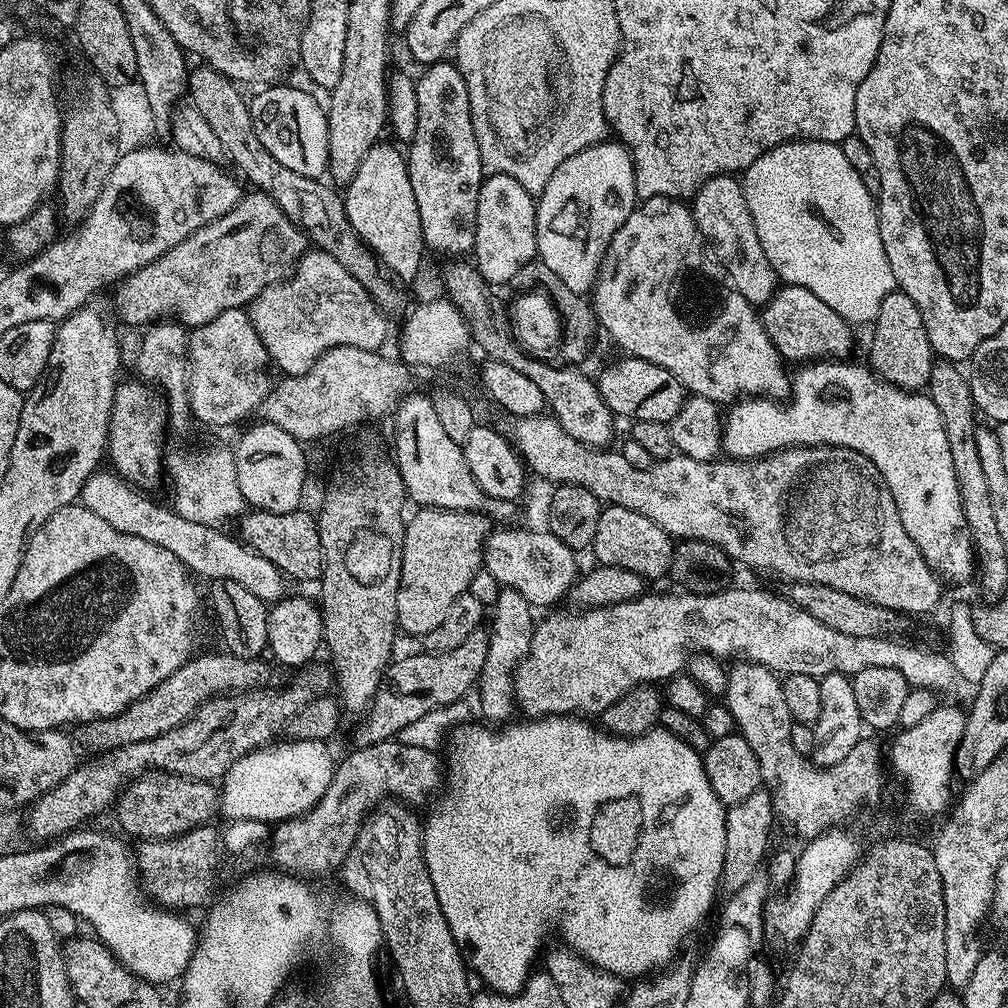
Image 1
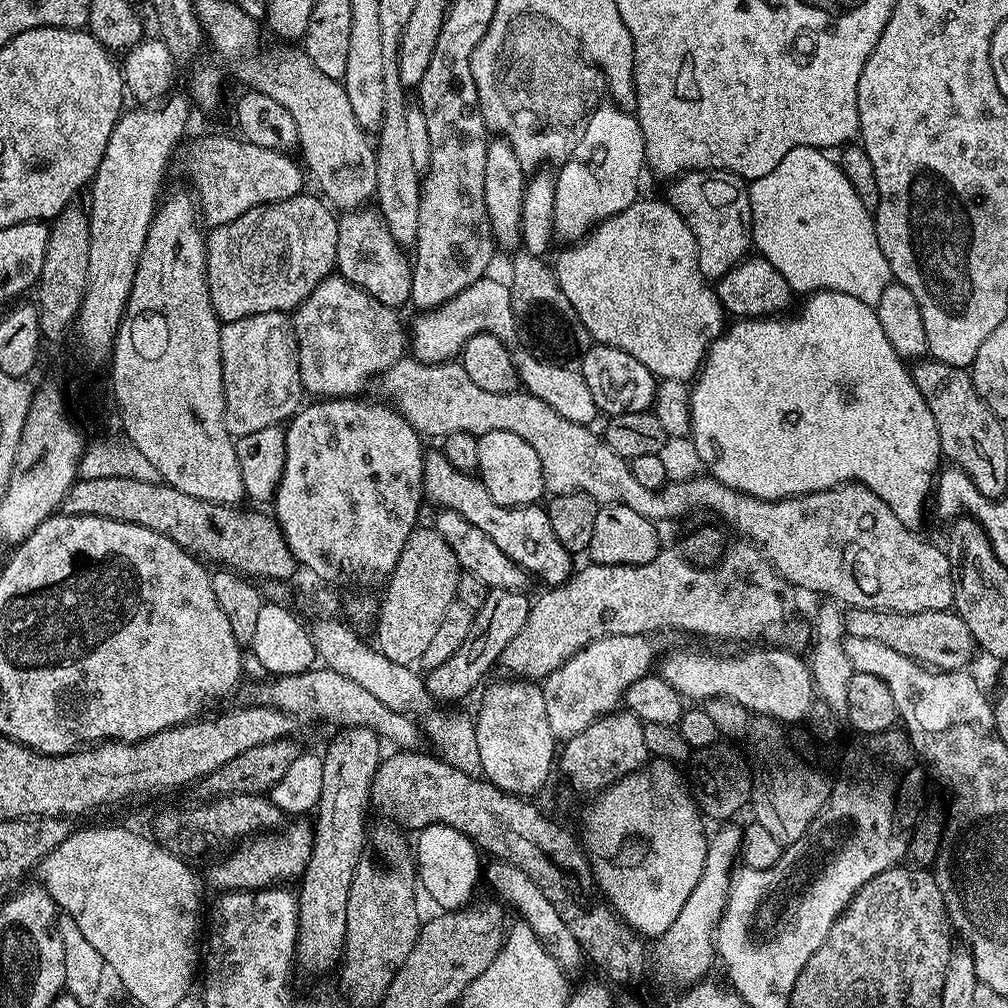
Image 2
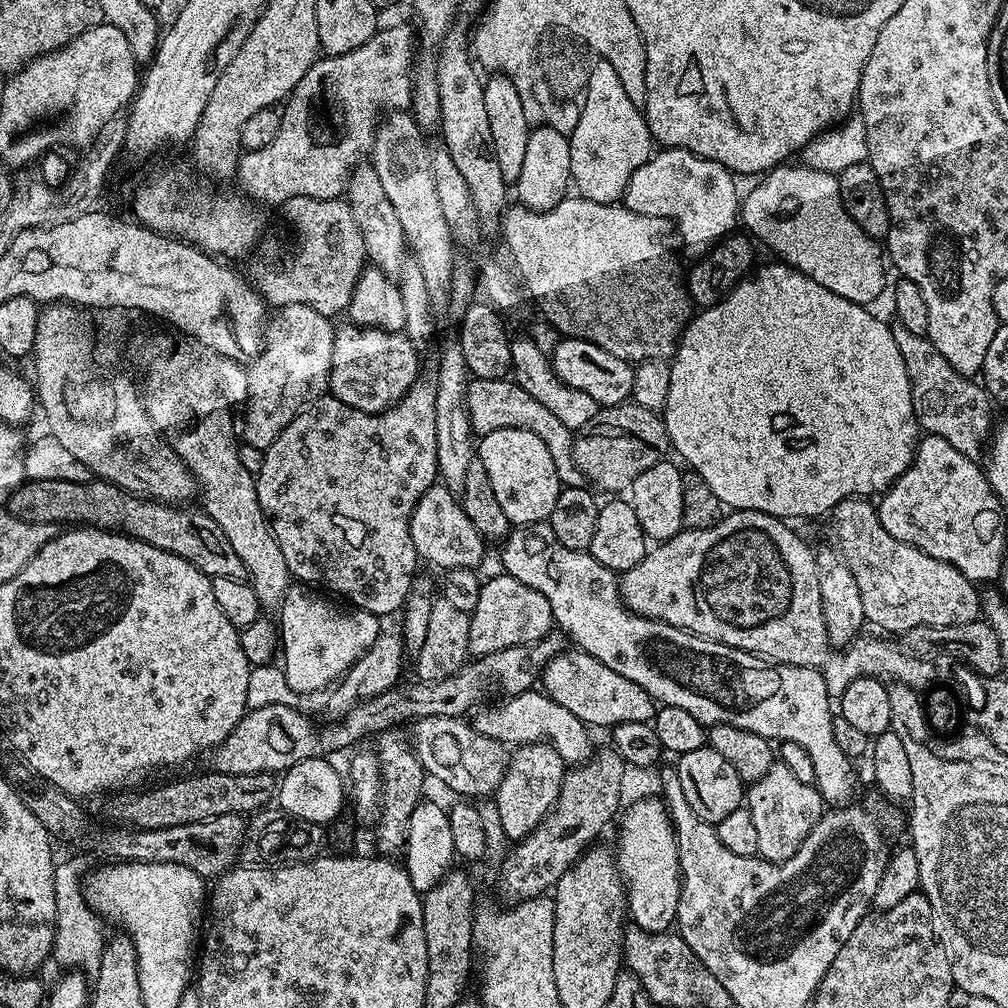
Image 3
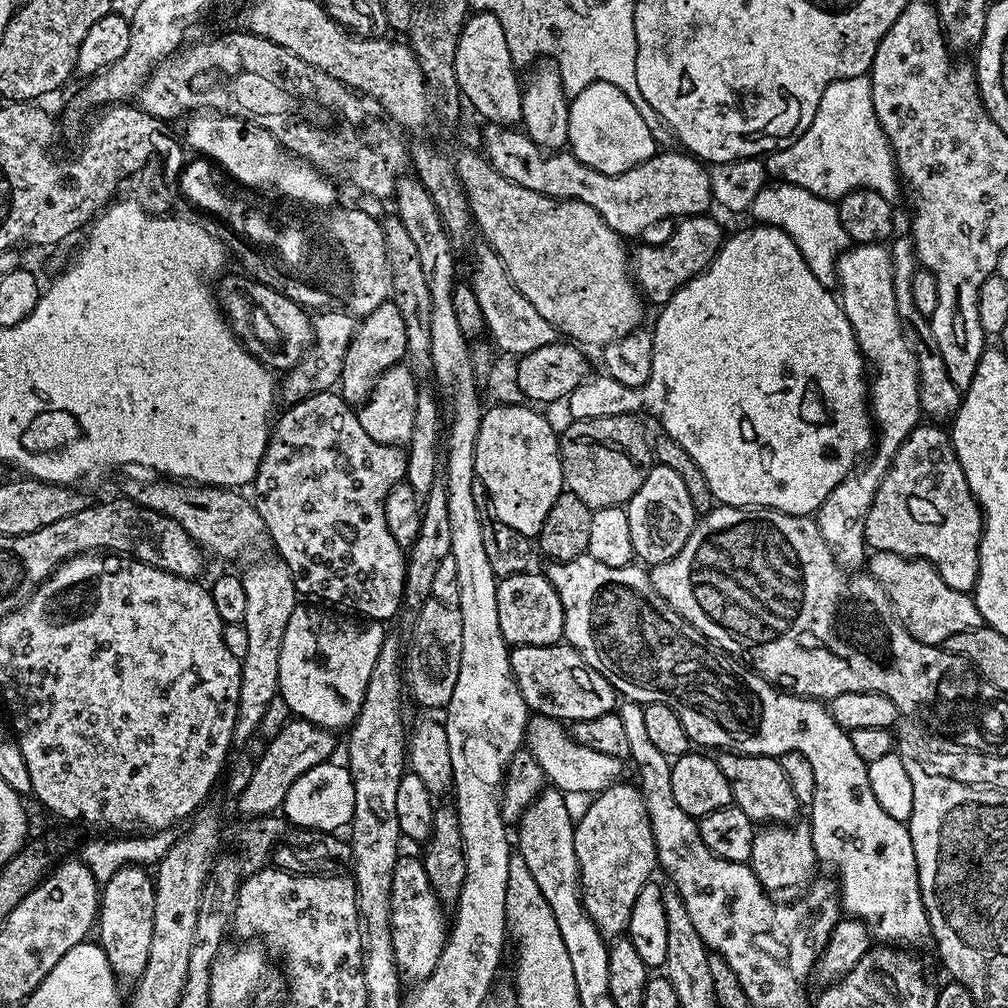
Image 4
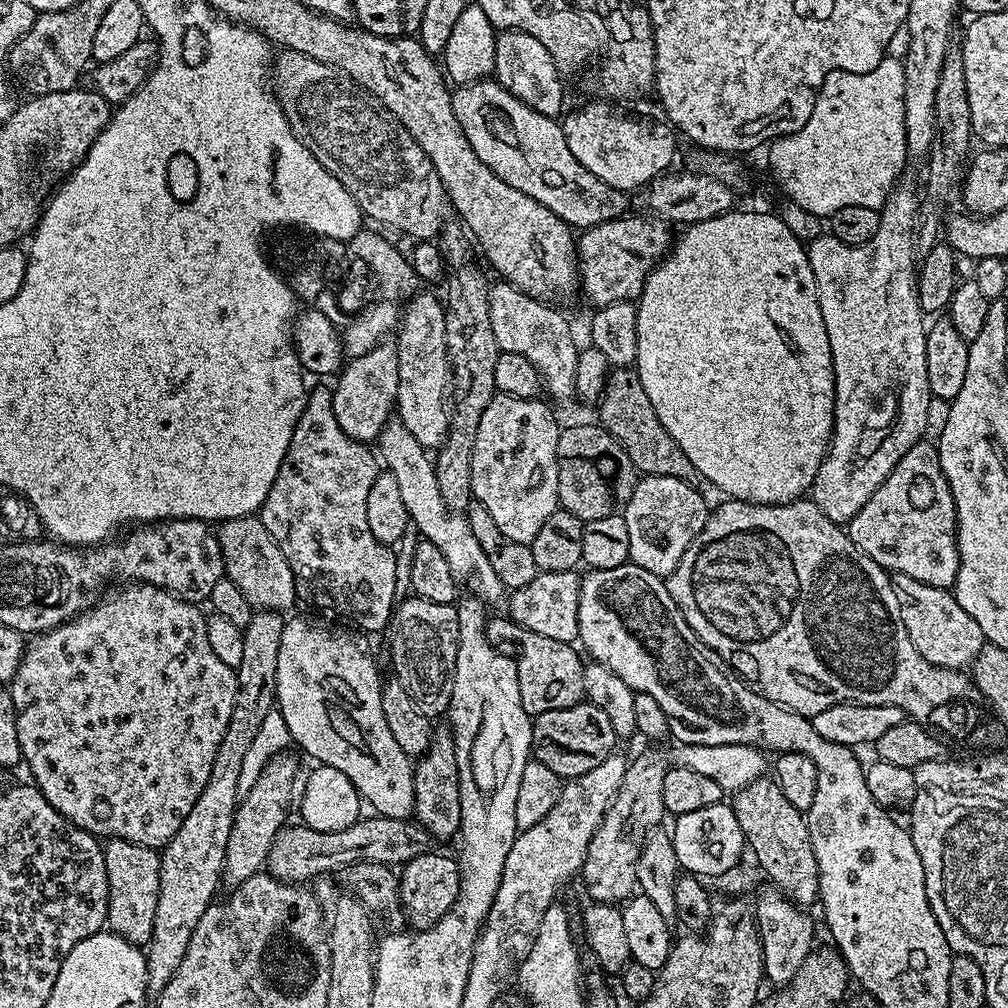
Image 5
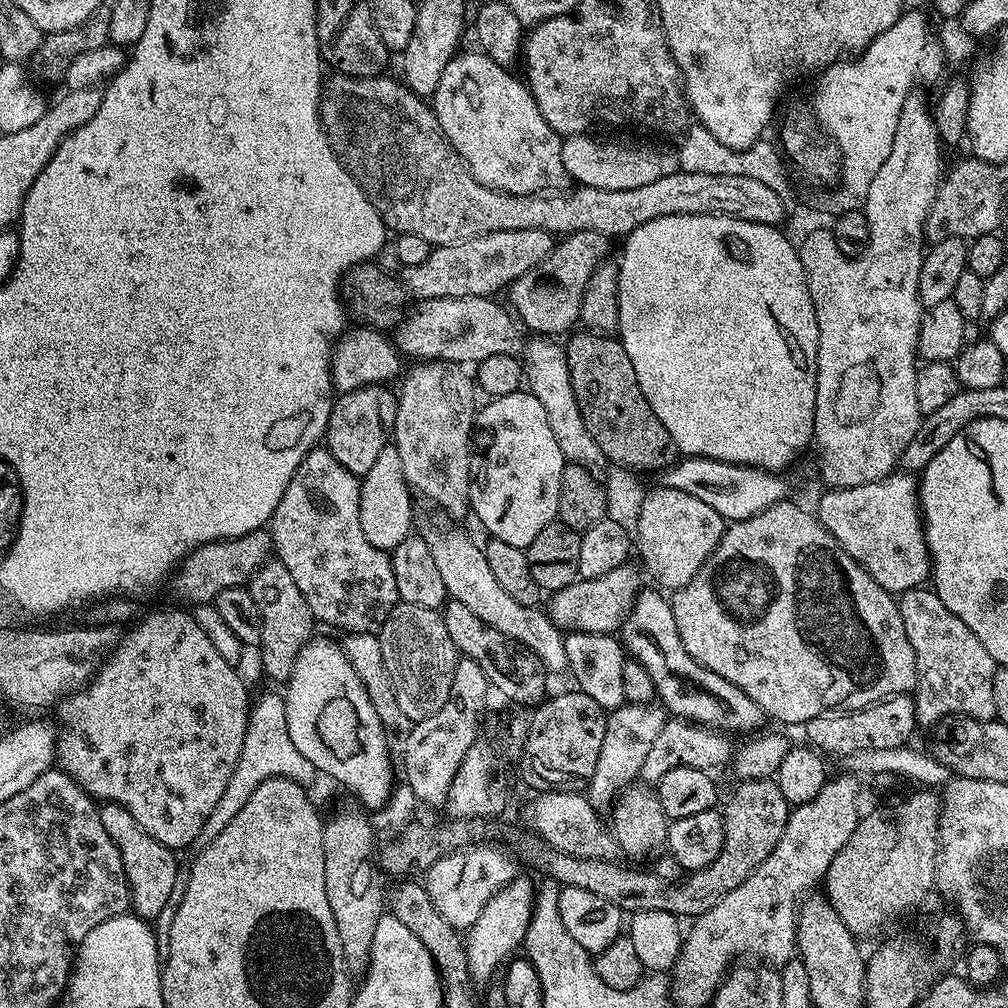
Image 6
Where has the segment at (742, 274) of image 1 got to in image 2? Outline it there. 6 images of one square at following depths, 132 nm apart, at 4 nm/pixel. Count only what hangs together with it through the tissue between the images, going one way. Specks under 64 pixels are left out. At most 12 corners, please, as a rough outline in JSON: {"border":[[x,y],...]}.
{"border":[[686,172],[666,199],[714,282],[753,247],[748,184]]}

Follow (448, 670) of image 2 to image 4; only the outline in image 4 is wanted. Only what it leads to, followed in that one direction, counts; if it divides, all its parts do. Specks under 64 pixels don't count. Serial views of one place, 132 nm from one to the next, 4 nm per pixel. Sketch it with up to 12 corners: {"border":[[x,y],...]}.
{"border":[[529,570],[497,583],[510,646],[564,640],[558,590]]}

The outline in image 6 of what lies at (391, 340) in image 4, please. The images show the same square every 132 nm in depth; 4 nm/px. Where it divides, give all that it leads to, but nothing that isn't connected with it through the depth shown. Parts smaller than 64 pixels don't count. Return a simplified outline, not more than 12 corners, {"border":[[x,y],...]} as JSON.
{"border":[[371,384],[333,399],[326,447],[370,474],[398,396]]}

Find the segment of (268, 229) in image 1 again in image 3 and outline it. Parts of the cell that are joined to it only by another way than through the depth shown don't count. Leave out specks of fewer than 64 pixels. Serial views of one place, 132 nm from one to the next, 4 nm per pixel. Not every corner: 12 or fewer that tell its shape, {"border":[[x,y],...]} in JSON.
{"border":[[299,196],[246,271],[276,310],[347,313],[366,267],[340,198]]}

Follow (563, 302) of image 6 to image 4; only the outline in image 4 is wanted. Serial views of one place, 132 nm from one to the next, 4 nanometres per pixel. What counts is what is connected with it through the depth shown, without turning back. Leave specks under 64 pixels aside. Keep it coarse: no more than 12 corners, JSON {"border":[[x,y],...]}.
{"border":[[712,214],[685,216],[630,252],[632,279],[663,306],[726,239]]}

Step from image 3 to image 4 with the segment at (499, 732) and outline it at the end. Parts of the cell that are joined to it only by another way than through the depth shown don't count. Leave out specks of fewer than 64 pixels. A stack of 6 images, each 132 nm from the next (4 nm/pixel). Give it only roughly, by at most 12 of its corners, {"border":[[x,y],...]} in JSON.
{"border":[[533,715],[528,751],[565,795],[604,792],[625,761],[582,746],[559,720]]}

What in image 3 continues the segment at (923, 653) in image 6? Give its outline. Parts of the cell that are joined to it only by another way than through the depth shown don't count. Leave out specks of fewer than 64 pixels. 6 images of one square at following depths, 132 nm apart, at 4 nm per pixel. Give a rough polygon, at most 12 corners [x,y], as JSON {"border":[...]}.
{"border":[[871,499],[832,509],[864,619],[903,634],[981,615],[977,585],[898,542]]}

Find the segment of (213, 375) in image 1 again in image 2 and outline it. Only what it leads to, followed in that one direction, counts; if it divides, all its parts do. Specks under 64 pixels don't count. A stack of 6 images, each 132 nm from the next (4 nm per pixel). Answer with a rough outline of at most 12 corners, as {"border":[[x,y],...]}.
{"border":[[285,313],[220,330],[224,425],[256,438],[301,407]]}

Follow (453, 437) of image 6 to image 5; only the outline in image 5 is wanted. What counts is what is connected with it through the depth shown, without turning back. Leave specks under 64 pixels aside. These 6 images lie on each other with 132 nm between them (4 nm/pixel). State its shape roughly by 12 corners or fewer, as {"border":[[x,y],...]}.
{"border":[[445,301],[403,305],[398,419],[429,450],[448,433]]}

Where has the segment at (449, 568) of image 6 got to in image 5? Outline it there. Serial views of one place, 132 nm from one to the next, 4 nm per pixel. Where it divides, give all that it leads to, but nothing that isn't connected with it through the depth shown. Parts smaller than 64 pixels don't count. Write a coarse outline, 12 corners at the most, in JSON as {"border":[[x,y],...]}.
{"border":[[398,418],[378,437],[415,531],[442,550],[477,600],[501,603],[505,586],[467,515],[449,512],[438,474]]}

